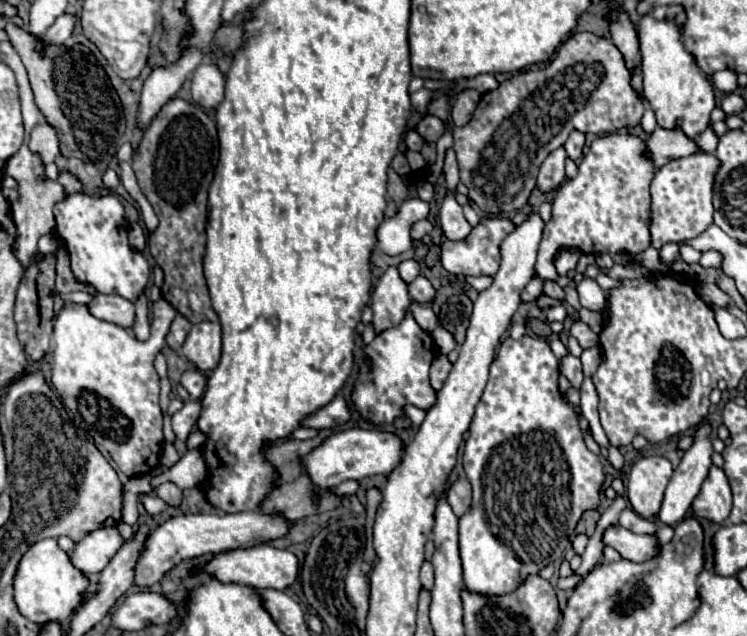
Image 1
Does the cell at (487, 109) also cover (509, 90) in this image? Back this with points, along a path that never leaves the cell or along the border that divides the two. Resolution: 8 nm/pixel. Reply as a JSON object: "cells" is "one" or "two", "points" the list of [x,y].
{"cells":"one","points":[[499,101]]}

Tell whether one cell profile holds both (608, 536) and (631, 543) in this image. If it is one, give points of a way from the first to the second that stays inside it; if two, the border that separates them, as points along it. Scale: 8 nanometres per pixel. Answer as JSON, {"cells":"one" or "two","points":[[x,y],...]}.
{"cells":"one","points":[[620,539]]}

